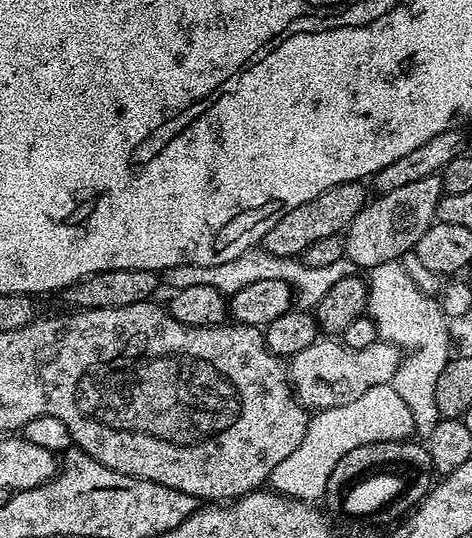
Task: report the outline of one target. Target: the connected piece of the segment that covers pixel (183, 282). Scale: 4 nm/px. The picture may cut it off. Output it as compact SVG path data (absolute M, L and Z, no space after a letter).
M257 245L246 253L238 253L238 257L234 257L234 261L222 261L222 265L214 265L213 267L178 265L177 267L170 267L163 272L162 279L165 284L166 282L169 283L169 288L172 291L190 289L190 285L210 285L221 291L226 297L230 297L238 289L242 289L254 281L285 279L292 286L295 302L301 308L312 309L315 308L318 301L322 301L322 293L326 293L326 289L330 289L330 285L334 285L334 281L342 281L342 277L353 274L353 271L352 264L344 257L334 261L334 265L307 267L305 263L297 261L295 258L283 259L277 255L271 255L269 251L264 250L263 246Z

